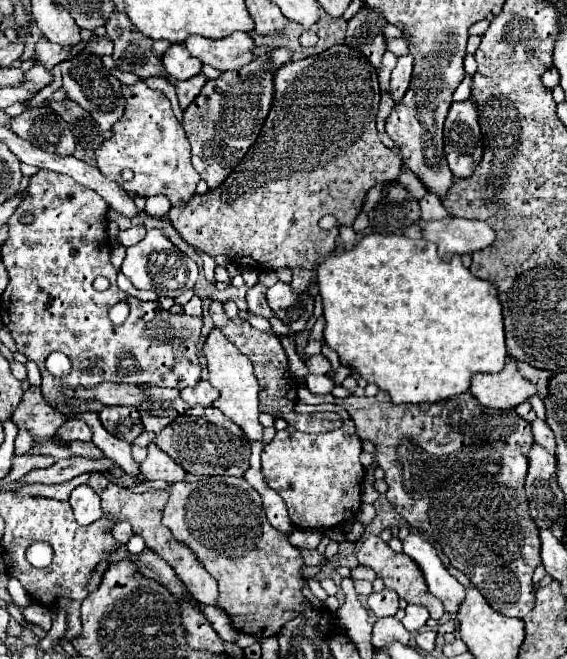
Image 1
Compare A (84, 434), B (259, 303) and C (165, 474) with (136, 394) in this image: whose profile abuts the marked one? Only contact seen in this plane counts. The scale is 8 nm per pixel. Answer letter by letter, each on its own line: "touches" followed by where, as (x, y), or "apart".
A: apart
B: apart
C: apart

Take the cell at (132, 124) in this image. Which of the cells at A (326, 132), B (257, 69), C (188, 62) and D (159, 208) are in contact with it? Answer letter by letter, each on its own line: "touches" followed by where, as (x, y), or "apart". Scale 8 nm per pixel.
A: touches (186, 203)
B: touches (190, 151)
C: apart
D: touches (163, 195)

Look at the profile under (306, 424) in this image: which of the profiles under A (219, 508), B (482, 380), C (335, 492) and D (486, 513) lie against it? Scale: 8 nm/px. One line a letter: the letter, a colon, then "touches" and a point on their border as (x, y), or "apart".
A: apart
B: apart
C: touches (318, 432)
D: touches (296, 392)

